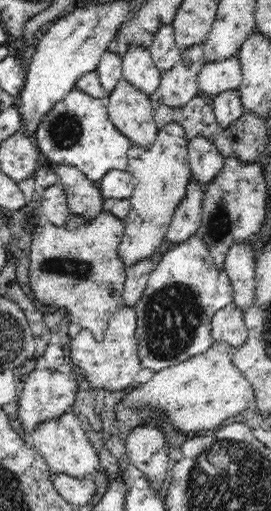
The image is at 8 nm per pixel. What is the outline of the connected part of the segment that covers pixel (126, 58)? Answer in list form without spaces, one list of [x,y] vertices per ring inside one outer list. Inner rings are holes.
[[[132,45],[123,56],[122,76],[124,80],[132,83],[145,95],[151,96],[157,92],[162,73],[156,68],[150,49]]]

